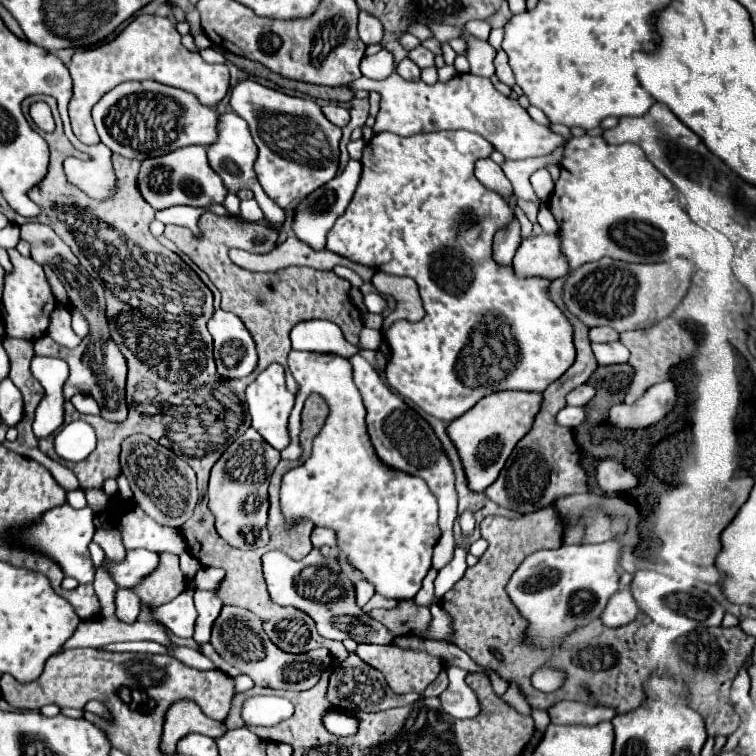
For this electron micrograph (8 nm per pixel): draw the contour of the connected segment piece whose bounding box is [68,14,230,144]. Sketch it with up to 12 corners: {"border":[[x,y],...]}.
{"border":[[136,16],[70,60],[74,136],[98,144],[92,106],[128,80],[154,80],[210,108],[228,66],[180,44],[168,18]]}

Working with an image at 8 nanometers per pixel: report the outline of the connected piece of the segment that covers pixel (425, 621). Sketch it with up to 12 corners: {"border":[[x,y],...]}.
{"border":[[414,600],[369,615],[394,636],[426,632],[430,614]]}

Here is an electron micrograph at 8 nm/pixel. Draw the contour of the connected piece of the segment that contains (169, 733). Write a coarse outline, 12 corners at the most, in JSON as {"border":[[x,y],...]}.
{"border":[[180,700],[166,714],[162,750],[172,754],[192,732],[210,738],[228,728],[196,702]]}

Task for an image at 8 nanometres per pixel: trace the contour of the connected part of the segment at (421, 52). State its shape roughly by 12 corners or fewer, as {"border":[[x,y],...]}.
{"border":[[424,46],[408,52],[420,68],[434,66],[434,54]]}

